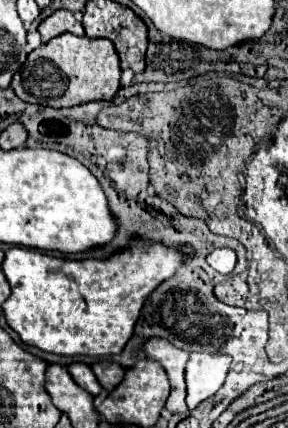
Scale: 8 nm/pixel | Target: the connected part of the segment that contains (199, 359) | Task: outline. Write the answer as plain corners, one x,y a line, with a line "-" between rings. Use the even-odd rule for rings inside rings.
190,351
190,359
186,365
186,387
188,397
186,403
194,409
200,401
212,397
224,383
226,373
230,369
232,357
226,353
200,353

